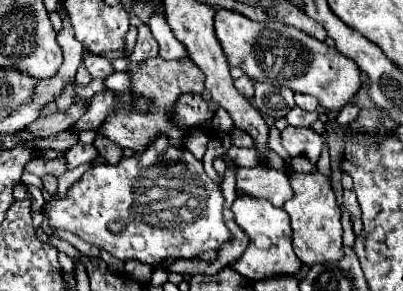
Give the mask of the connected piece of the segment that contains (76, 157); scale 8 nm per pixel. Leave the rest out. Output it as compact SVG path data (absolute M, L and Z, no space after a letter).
M76 143L74 147L70 147L66 151L66 161L68 161L68 167L76 167L76 165L82 165L86 161L92 161L92 159L98 159L98 149L92 147L92 145L86 145L86 143Z

